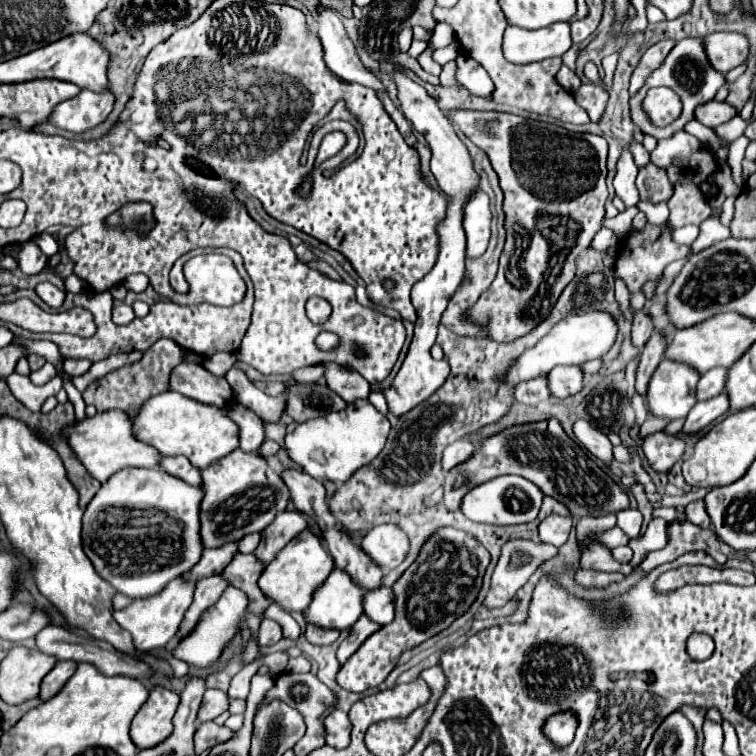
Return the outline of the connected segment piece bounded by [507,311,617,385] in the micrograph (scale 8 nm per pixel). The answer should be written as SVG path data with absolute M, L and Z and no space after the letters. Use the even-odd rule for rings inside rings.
M587 311L579 315L569 315L561 319L535 347L527 349L519 361L509 369L507 381L517 385L519 381L527 381L549 373L557 365L583 365L591 359L599 359L607 355L617 339L617 319L609 311Z

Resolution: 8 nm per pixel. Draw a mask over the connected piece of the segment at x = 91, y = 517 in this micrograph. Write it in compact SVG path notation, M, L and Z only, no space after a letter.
M161 469L117 471L85 509L83 551L95 571L119 593L131 599L155 595L169 579L189 571L201 557L201 497L201 487L193 487Z

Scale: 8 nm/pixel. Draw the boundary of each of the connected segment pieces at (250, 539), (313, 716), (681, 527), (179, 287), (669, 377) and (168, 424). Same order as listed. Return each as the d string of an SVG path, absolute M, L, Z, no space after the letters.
M245 535L245 539L239 541L239 551L241 553L253 553L261 541L261 535Z
M283 673L277 677L277 685L265 695L265 703L269 699L281 699L305 717L307 725L307 747L317 747L317 713L323 713L327 707L335 705L335 695L323 685L315 675L303 673Z
M685 521L669 525L669 543L659 551L651 551L641 563L641 570L649 573L657 565L673 561L691 551L705 551L709 555L715 555L715 561L719 565L727 561L727 557L719 549L719 539L711 529L703 529Z
M195 249L195 251L189 251L189 253L181 255L181 257L175 261L175 265L173 265L173 269L171 269L171 287L173 287L175 291L185 293L185 291L189 289L189 285L185 283L185 275L183 275L183 263L185 263L185 259L191 259L191 257L199 255L199 253L207 253L207 251L205 251L205 249Z
M663 359L649 383L647 393L653 415L663 415L669 419L687 417L691 407L697 403L695 391L699 377L699 371L687 363Z
M175 391L149 399L149 403L145 403L133 419L133 425L133 433L143 443L151 443L163 455L185 455L201 469L207 469L211 463L223 459L239 447L239 427L233 419L229 419L225 409L193 401Z

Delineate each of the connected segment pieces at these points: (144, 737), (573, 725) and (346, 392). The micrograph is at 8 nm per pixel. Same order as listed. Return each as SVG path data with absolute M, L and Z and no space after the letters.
M153 687L147 703L137 711L131 721L129 737L137 749L149 749L163 743L173 733L173 715L177 711L179 697L163 687Z
M555 713L551 715L551 719L545 723L545 735L555 743L555 745L569 745L573 741L577 729L577 721L573 717L573 713Z
M331 365L325 373L325 379L327 379L329 389L335 391L347 403L369 397L371 385L355 371L349 373L349 371L343 371L339 365Z

